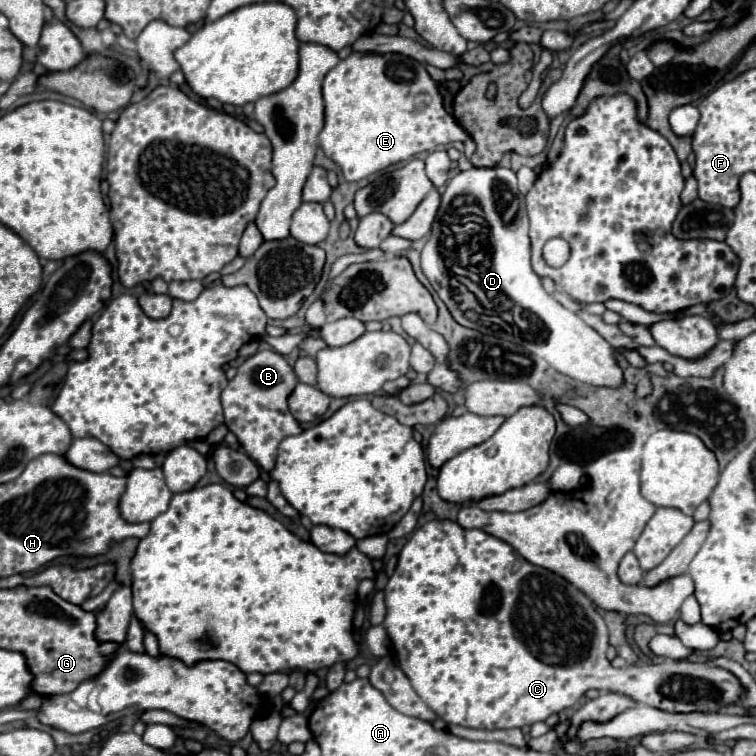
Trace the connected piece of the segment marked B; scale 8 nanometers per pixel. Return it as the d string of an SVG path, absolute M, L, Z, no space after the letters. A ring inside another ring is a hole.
M259 350L249 356L237 370L237 376L221 394L225 424L237 436L243 450L265 470L271 472L277 458L277 446L283 438L301 434L301 424L287 408L287 398L297 384L297 376L287 360L275 350Z

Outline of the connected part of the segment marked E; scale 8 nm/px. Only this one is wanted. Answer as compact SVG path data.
M353 52L327 72L323 80L323 100L325 126L319 134L319 144L325 156L329 156L341 168L347 182L363 180L391 164L405 162L415 154L435 150L437 146L445 146L455 140L467 140L467 132L453 120L453 116L445 112L439 86L427 74L425 66L399 54L379 56Z

